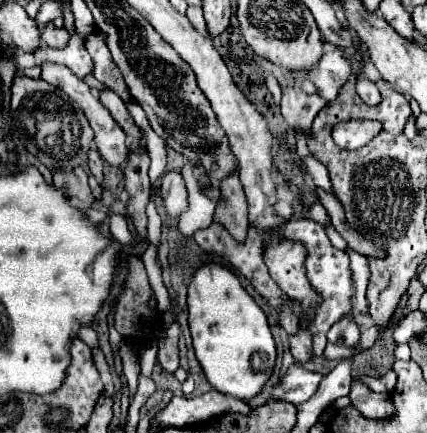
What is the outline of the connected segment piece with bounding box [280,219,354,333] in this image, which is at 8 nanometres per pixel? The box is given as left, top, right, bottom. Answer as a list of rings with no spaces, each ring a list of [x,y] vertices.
[[[290,219],[286,225],[282,225],[280,231],[284,237],[292,239],[292,241],[300,241],[306,245],[308,249],[308,257],[306,257],[306,275],[312,283],[312,287],[322,295],[322,303],[316,309],[314,321],[310,321],[308,329],[310,333],[328,333],[330,325],[334,325],[334,321],[340,321],[342,317],[350,315],[352,311],[352,297],[354,297],[354,285],[352,285],[352,275],[350,275],[350,259],[344,251],[338,251],[336,247],[332,247],[324,227],[316,221],[310,219]]]

